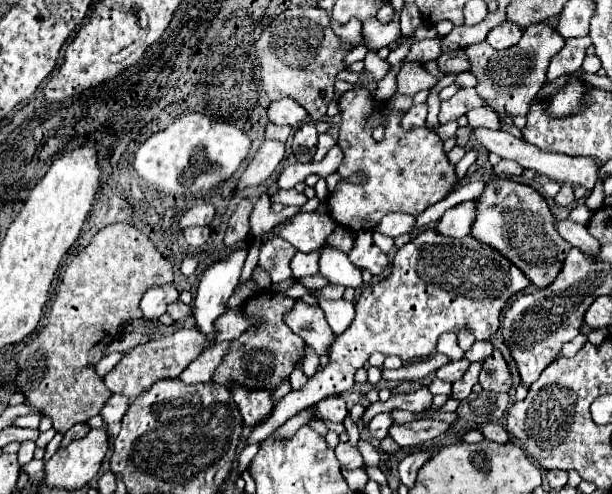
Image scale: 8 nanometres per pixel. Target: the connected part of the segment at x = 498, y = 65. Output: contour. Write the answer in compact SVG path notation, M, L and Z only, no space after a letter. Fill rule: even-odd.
M534 23L524 29L522 39L514 47L496 51L488 43L476 43L464 49L472 65L470 71L478 79L476 93L484 99L486 107L492 109L500 119L504 117L514 119L516 115L528 115L528 109L532 107L536 93L546 83L550 59L564 47L564 39L554 29L556 27L550 27L548 23Z

